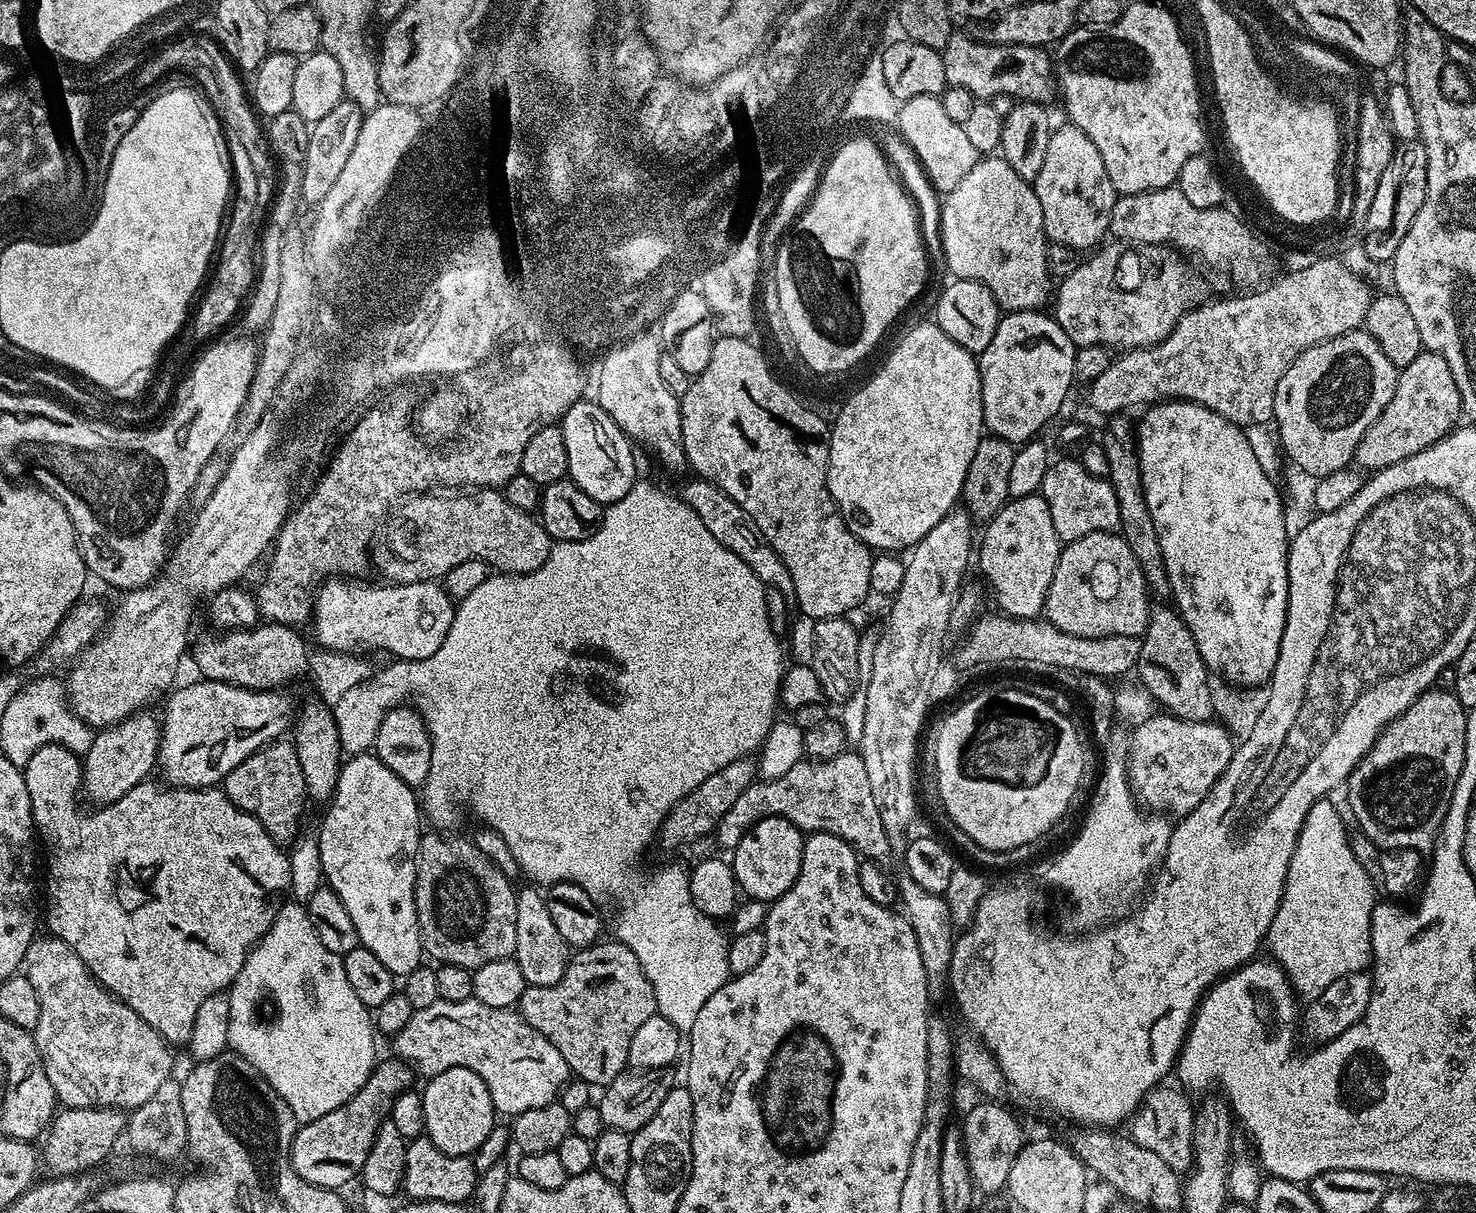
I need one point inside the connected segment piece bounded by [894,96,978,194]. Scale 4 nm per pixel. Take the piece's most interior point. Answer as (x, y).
(941, 145)

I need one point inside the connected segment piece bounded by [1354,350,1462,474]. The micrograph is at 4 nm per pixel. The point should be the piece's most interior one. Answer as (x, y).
(1425, 405)

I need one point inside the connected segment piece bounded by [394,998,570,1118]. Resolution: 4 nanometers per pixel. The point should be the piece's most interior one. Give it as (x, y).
(522, 1069)

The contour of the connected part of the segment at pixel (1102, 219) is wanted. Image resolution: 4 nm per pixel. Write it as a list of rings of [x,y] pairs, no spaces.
[[[1071,122],[1051,129],[1046,156],[1034,187],[1038,203],[1042,205],[1044,234],[1051,243],[1070,246],[1078,254],[1084,254],[1095,249],[1104,235],[1109,235],[1118,193],[1114,190],[1114,182],[1110,182],[1110,174],[1106,174],[1098,146]]]

